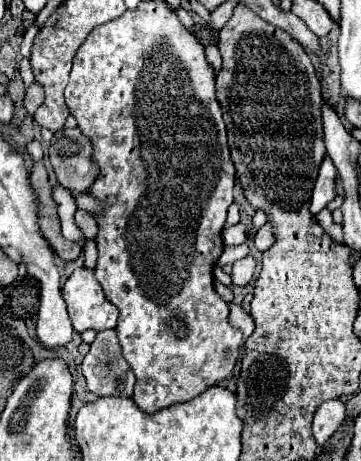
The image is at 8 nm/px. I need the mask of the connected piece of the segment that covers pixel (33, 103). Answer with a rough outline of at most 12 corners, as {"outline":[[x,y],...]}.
{"outline":[[33,83],[25,91],[25,109],[35,113],[43,103],[43,87]]}

